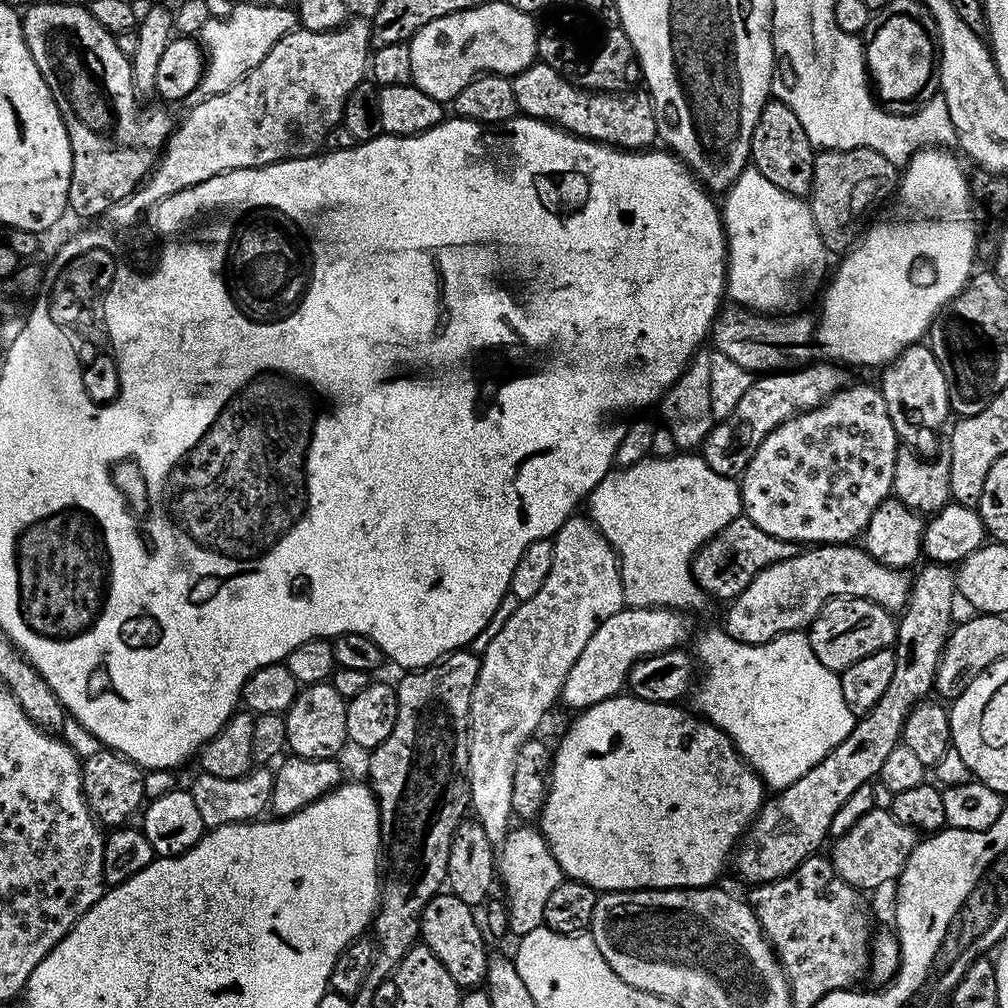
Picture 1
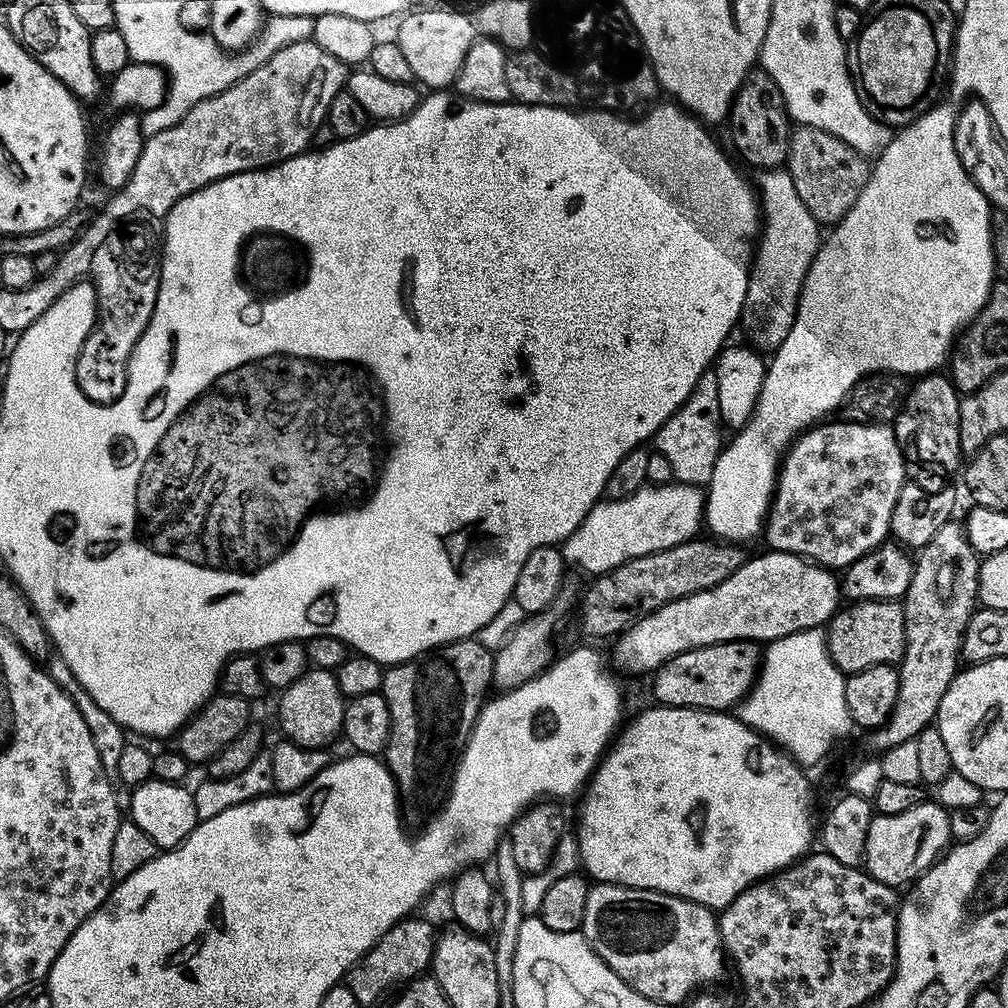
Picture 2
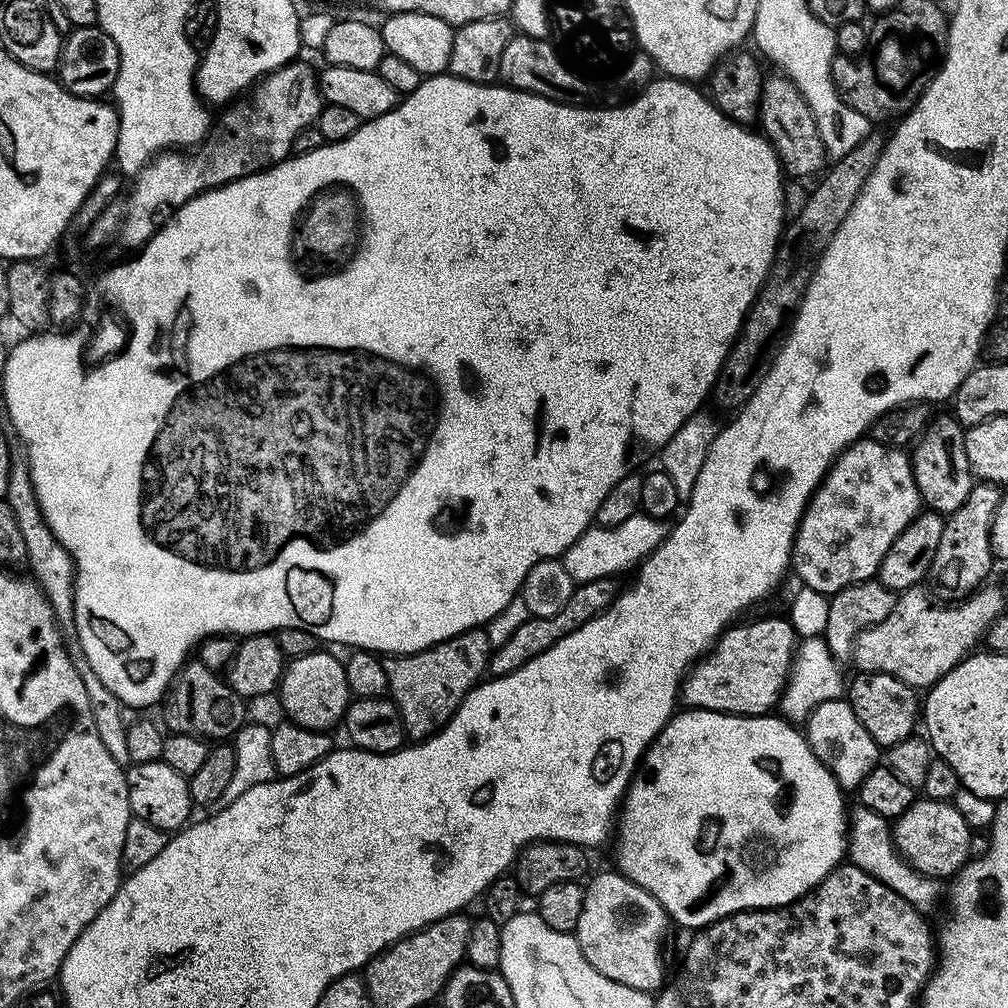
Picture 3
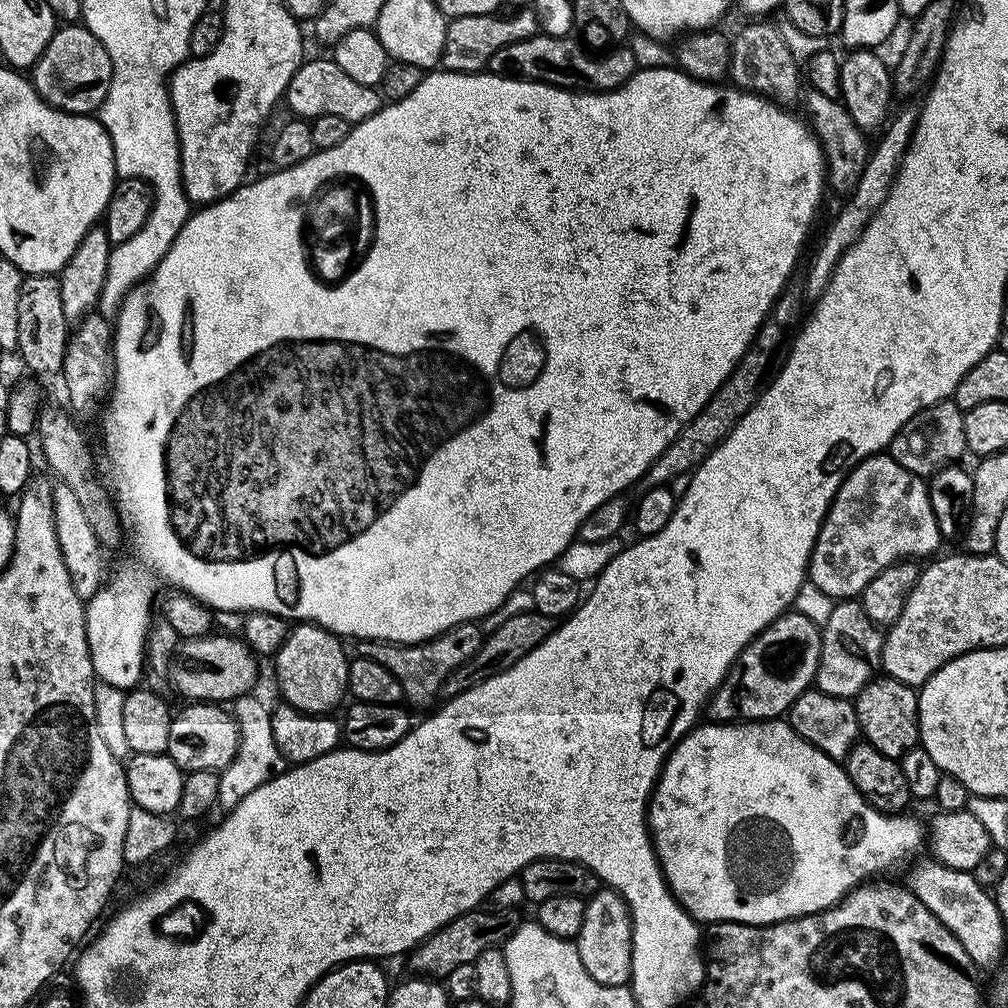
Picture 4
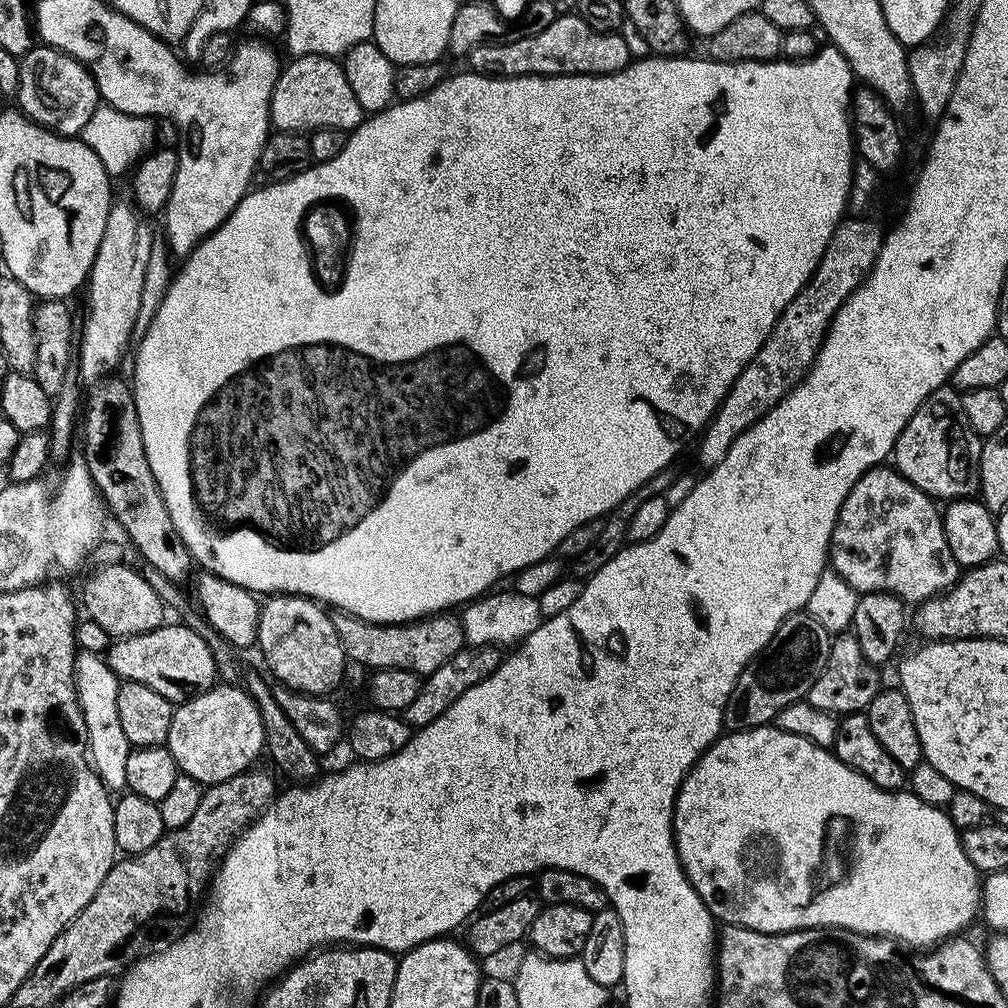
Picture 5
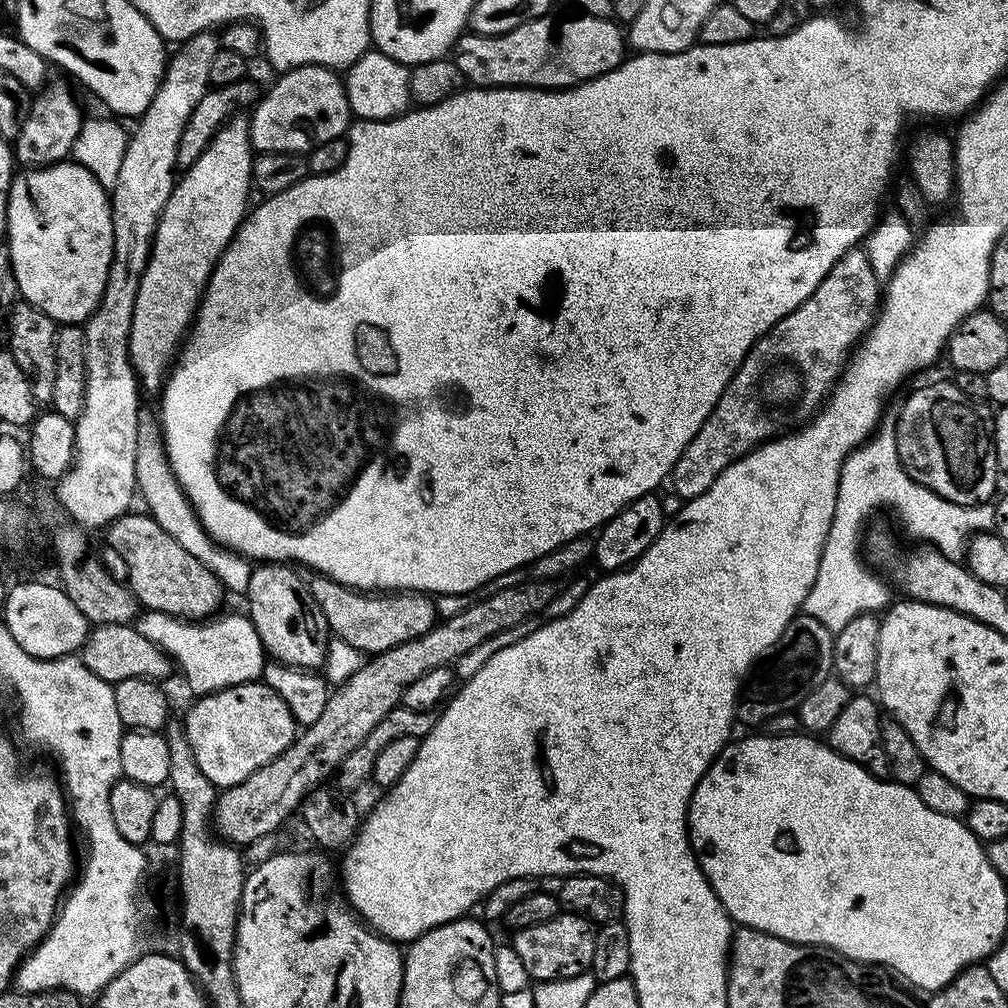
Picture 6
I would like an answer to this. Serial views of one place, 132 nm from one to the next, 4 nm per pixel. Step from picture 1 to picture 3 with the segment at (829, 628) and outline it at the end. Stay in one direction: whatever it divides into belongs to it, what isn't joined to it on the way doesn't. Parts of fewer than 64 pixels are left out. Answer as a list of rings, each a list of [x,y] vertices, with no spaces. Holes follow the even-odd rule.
[[[988,582],[971,596],[965,596],[948,604],[935,604],[923,591],[923,587],[907,588],[896,597],[894,610],[874,626],[862,630],[854,642],[851,663],[856,672],[873,672],[874,674],[894,674],[898,682],[917,690],[927,690],[937,684],[951,668],[958,666],[977,647],[976,643],[987,637],[992,623],[1006,611],[1004,592],[998,585]]]

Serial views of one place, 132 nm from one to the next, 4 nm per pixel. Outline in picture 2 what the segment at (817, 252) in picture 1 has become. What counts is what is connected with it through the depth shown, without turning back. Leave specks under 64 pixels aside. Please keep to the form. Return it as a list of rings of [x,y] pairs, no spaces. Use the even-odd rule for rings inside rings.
[[[765,168],[755,175],[762,227],[748,278],[748,302],[742,313],[742,324],[748,327],[751,347],[771,354],[786,342],[786,334],[790,334],[790,326],[794,326],[804,279],[822,243],[822,228],[810,210],[806,210],[806,202],[798,198],[798,190],[794,190],[794,182],[786,170]]]

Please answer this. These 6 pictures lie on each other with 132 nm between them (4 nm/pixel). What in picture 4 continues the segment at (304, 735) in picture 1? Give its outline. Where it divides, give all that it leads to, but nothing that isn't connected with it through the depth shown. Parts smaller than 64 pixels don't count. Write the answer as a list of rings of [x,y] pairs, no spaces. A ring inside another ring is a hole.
[[[300,622],[289,631],[283,646],[276,651],[276,684],[280,687],[283,703],[311,716],[335,713],[348,691],[349,653],[344,653],[341,637],[319,624]]]

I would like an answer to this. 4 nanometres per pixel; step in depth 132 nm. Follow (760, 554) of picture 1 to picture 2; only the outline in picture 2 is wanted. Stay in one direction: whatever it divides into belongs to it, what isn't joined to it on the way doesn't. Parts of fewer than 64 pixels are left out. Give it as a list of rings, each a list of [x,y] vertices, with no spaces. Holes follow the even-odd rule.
[[[693,538],[682,542],[678,546],[670,546],[666,550],[658,550],[654,554],[642,554],[638,558],[630,558],[630,562],[622,562],[609,572],[601,572],[595,577],[596,580],[584,592],[580,600],[580,628],[588,636],[609,636],[617,634],[636,623],[640,617],[666,606],[683,596],[689,596],[695,592],[704,592],[708,588],[718,586],[730,574],[734,574],[744,564],[746,553],[741,545],[736,542],[725,542],[723,539],[707,538],[700,540]]]

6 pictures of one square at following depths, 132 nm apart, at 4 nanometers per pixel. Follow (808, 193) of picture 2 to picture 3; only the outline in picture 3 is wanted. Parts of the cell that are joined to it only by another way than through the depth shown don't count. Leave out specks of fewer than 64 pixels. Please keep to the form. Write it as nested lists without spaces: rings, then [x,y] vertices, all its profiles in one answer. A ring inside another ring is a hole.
[[[783,74],[775,75],[769,75],[764,81],[764,89],[760,95],[758,124],[764,127],[763,135],[772,141],[772,147],[776,149],[783,171],[789,177],[804,178],[800,176],[812,175],[815,177],[825,167],[824,143],[818,134],[814,118],[794,82]]]

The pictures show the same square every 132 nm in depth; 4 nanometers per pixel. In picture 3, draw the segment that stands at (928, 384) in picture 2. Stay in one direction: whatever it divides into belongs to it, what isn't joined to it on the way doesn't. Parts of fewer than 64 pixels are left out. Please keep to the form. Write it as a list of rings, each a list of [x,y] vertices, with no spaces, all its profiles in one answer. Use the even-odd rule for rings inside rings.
[[[933,415],[911,449],[912,473],[920,488],[920,498],[931,511],[950,514],[970,495],[974,477],[966,458],[964,433],[965,429],[955,415]]]

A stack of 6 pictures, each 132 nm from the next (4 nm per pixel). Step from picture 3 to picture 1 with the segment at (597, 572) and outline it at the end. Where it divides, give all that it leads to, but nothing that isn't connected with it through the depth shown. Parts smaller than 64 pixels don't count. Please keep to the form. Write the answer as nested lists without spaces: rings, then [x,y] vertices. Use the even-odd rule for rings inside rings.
[[[700,454],[649,458],[629,468],[609,471],[587,497],[586,508],[587,504],[587,515],[620,559],[624,602],[630,608],[689,610],[698,607],[706,596],[692,577],[692,557],[722,526],[742,515],[739,483],[716,474]]]

